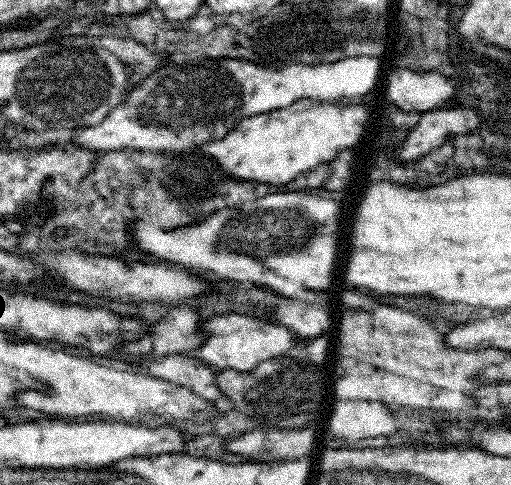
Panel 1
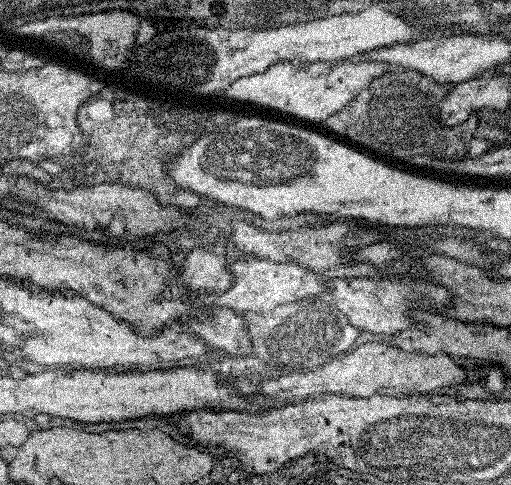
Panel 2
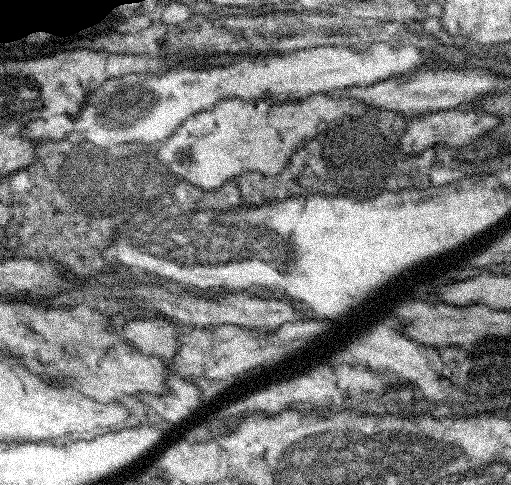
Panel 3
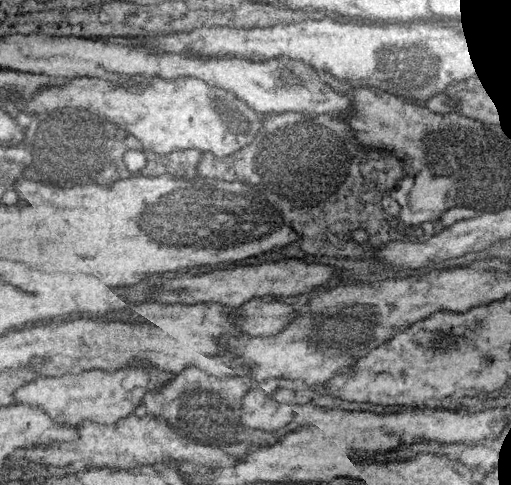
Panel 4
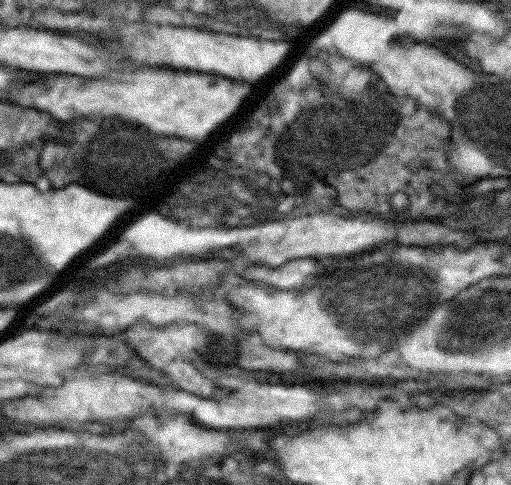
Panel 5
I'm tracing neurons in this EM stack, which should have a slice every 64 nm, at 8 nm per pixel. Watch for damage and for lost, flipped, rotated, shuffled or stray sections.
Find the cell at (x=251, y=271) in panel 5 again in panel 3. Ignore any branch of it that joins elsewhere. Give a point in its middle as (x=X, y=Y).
(x=153, y=337)

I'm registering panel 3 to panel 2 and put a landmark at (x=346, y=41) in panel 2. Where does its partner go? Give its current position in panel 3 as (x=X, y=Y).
(x=297, y=81)

